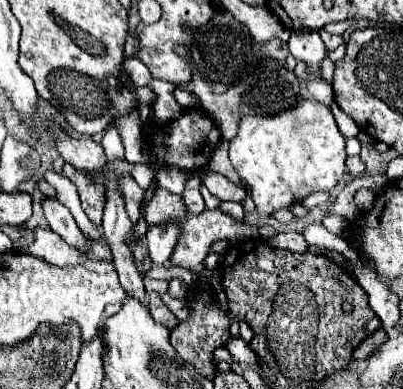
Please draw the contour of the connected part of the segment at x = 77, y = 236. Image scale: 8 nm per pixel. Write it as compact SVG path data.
M43 198L41 206L43 206L45 220L47 220L47 224L53 232L61 234L61 238L65 242L69 242L71 246L75 246L77 250L87 250L89 248L89 242L85 240L83 232L75 224L71 212L63 204L59 204L55 198Z

